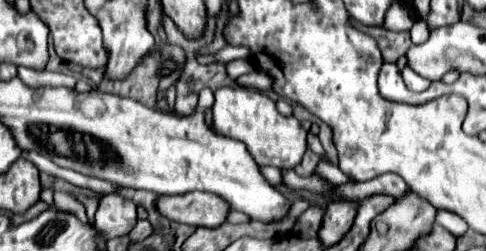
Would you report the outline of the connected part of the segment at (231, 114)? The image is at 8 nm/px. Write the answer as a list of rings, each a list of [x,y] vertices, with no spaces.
[[[220,87],[216,93],[216,103],[212,107],[214,113],[214,129],[224,137],[232,137],[242,141],[254,161],[258,165],[274,165],[278,169],[292,169],[302,161],[306,153],[306,131],[298,123],[296,117],[284,117],[276,111],[276,105],[270,97],[254,89],[242,87]]]

